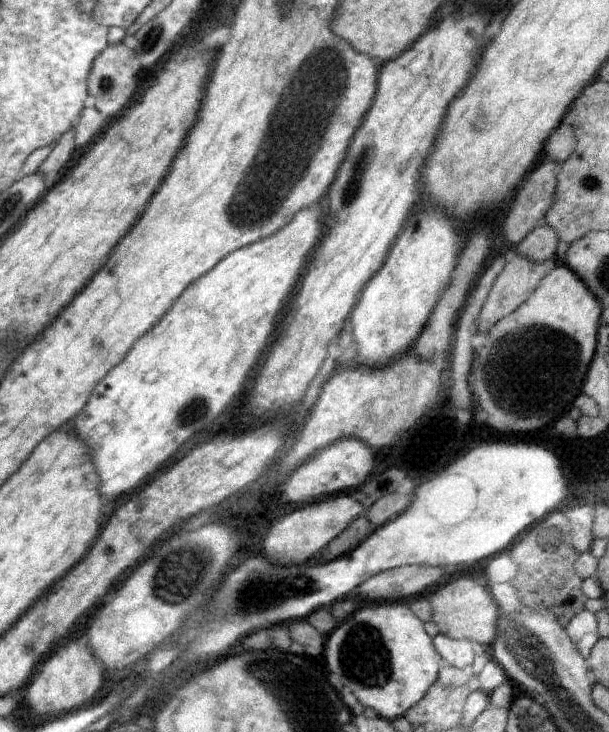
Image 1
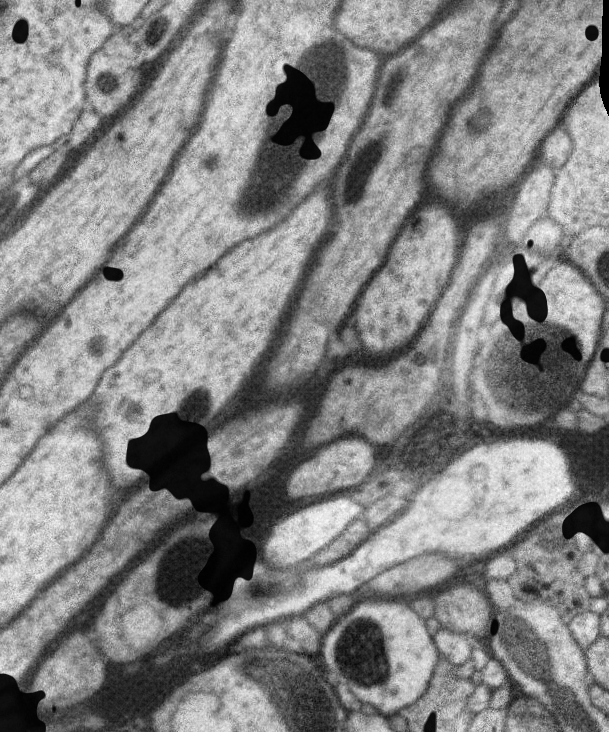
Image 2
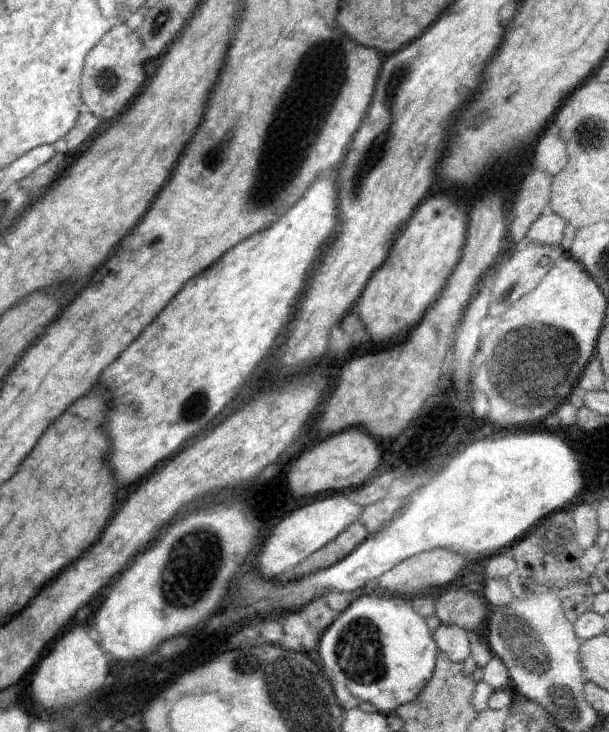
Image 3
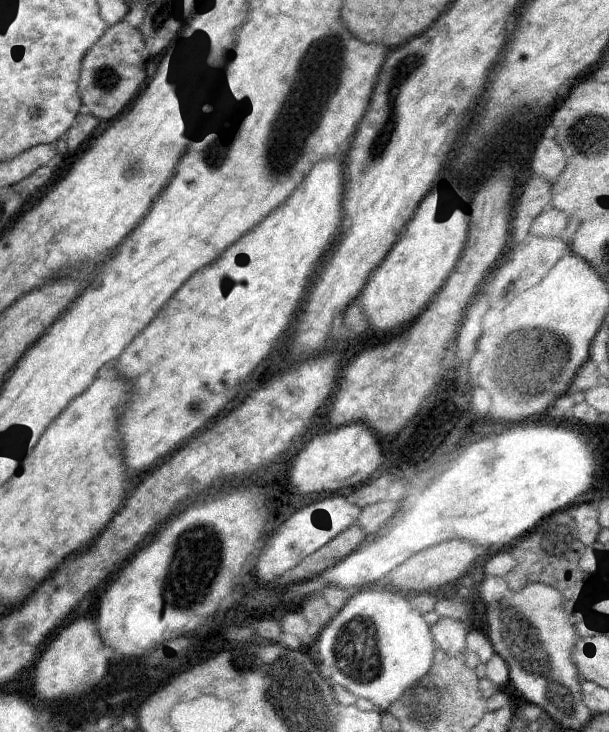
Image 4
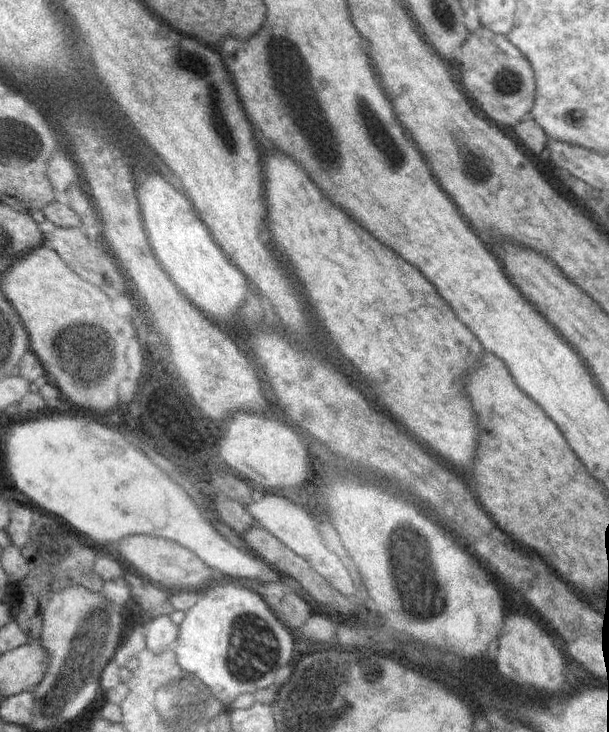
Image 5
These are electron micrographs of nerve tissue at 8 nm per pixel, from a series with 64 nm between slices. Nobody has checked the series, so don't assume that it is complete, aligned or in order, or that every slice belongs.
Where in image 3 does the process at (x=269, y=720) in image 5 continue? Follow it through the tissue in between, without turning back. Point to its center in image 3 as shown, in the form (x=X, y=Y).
(x=372, y=730)

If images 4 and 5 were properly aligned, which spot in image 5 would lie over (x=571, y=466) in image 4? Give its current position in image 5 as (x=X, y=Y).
(x=37, y=464)

